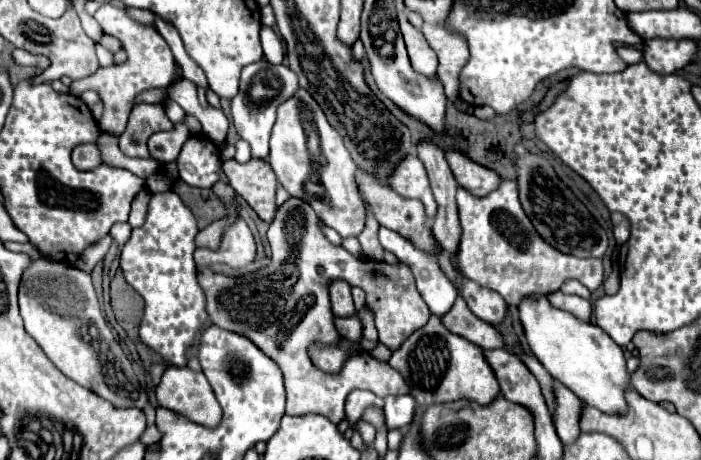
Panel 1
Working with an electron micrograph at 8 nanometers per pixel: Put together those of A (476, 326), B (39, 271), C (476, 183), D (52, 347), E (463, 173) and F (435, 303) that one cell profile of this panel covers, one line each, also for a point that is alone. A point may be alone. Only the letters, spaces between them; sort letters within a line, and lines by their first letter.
A
B D
C E
F

